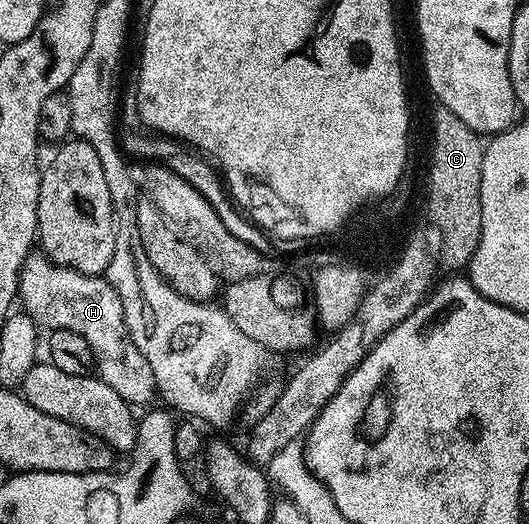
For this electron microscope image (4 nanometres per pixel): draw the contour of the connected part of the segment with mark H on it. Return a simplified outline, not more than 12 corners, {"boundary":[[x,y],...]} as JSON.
{"boundary":[[26,257],[18,299],[70,329],[95,374],[130,405],[157,398],[122,297],[104,275]]}

